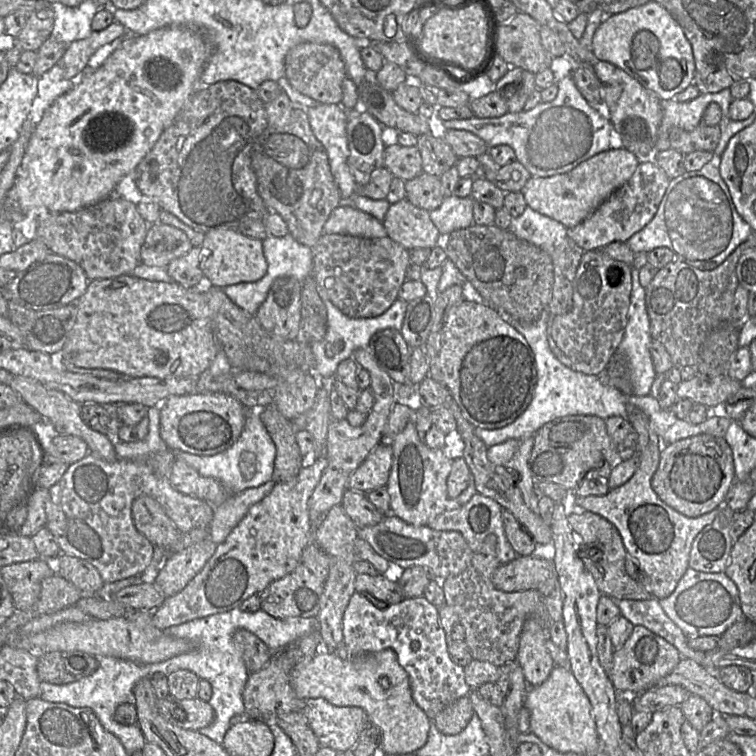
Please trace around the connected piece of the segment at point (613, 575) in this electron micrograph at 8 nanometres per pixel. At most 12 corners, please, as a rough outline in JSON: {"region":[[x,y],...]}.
{"region":[[575,510],[577,554],[602,594],[647,600],[626,571],[621,535],[605,518]]}

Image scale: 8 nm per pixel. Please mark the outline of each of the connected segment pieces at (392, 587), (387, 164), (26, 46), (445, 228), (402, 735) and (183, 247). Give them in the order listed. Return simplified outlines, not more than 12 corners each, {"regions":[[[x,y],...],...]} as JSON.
{"regions":[[[357,574],[355,591],[379,608],[405,599],[394,576]],[[385,146],[384,167],[411,180],[423,172],[416,146]],[[52,6],[32,12],[15,39],[37,51],[54,26]],[[471,196],[445,197],[430,218],[443,236],[474,224]],[[322,648],[298,664],[300,699],[360,707],[380,754],[414,753],[430,719],[391,648]],[[149,225],[141,264],[166,268],[192,249],[186,234]]]}

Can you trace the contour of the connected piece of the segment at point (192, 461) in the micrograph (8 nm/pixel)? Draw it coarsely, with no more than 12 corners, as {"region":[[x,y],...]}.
{"region":[[259,409],[227,450],[173,452],[235,494],[272,479],[276,446]]}

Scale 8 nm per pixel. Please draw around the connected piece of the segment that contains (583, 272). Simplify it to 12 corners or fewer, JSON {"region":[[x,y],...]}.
{"region":[[583,253],[552,337],[605,373],[625,333],[631,265]]}

